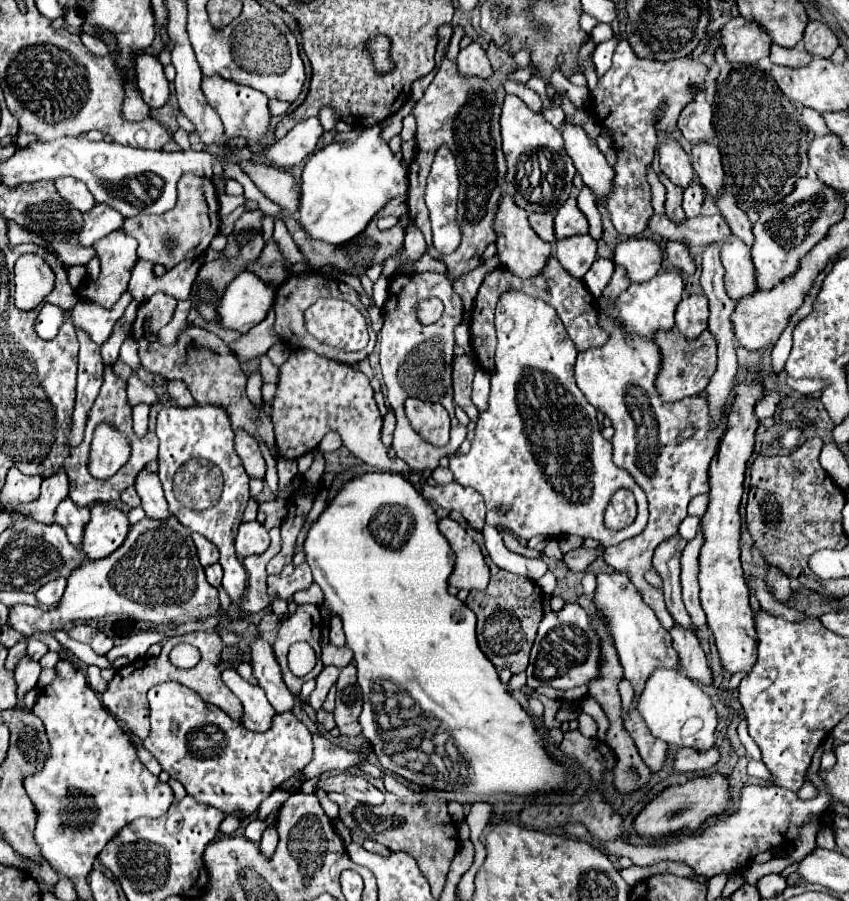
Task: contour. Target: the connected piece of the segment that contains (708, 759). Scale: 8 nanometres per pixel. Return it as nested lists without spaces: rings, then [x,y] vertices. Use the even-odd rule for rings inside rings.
[[[711,747],[709,751],[695,751],[695,749],[679,749],[673,757],[673,769],[679,773],[687,771],[703,771],[715,765],[719,759],[717,747]]]

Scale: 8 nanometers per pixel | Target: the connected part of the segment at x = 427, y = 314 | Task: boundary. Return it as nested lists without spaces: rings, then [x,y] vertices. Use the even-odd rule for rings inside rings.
[[[437,298],[421,300],[417,304],[417,315],[421,323],[433,323],[443,315],[443,303]]]

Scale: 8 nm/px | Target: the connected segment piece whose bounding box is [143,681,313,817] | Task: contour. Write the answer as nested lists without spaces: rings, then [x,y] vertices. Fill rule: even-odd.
[[[173,681],[155,685],[147,693],[147,699],[151,709],[151,733],[143,741],[143,747],[153,753],[153,757],[161,763],[163,771],[177,779],[189,795],[193,795],[199,803],[213,805],[225,813],[235,815],[237,811],[243,811],[245,817],[253,815],[259,803],[271,795],[271,791],[275,791],[277,787],[281,787],[281,783],[301,773],[303,767],[311,761],[311,733],[291,711],[277,713],[269,731],[255,733],[245,729],[241,721],[235,721],[229,715],[225,715],[225,711],[221,711],[219,707],[205,703],[193,689]]]

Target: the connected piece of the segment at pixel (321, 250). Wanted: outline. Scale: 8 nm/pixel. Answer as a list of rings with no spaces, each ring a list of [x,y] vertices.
[[[281,213],[281,217],[283,217],[283,221],[285,221],[285,225],[287,225],[287,229],[289,229],[291,237],[293,237],[293,241],[297,243],[299,251],[307,257],[309,267],[311,267],[313,271],[317,271],[317,267],[321,267],[321,265],[333,265],[335,269],[339,269],[339,271],[343,271],[343,273],[349,273],[349,275],[355,275],[355,277],[365,275],[365,271],[367,271],[373,263],[379,263],[379,265],[381,265],[381,263],[385,263],[385,259],[389,259],[389,257],[399,257],[401,251],[403,251],[405,227],[411,223],[411,221],[409,221],[409,215],[405,215],[405,217],[401,217],[401,221],[399,221],[395,227],[391,227],[391,229],[387,229],[387,231],[379,231],[377,225],[375,225],[375,219],[373,219],[373,221],[361,231],[361,235],[357,235],[357,237],[351,239],[349,243],[343,243],[343,245],[329,245],[329,243],[325,243],[325,241],[315,241],[315,239],[311,239],[311,237],[299,227],[299,223],[297,223],[293,217],[285,217],[283,213]]]

